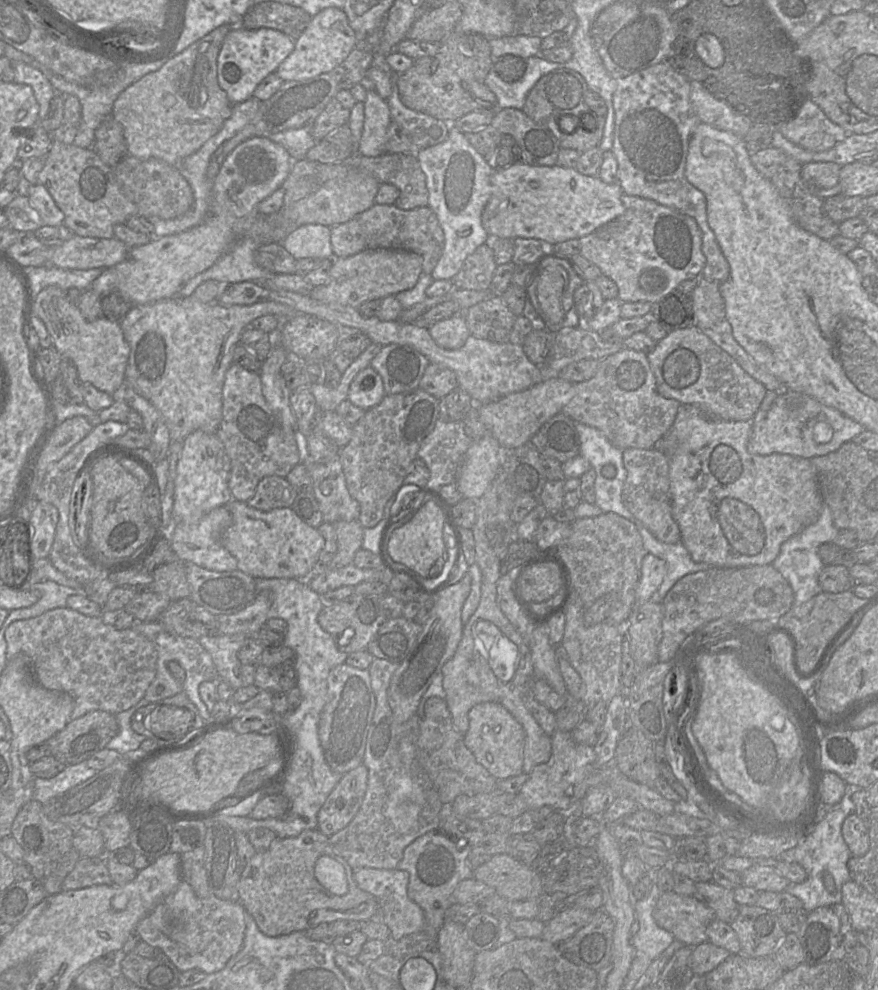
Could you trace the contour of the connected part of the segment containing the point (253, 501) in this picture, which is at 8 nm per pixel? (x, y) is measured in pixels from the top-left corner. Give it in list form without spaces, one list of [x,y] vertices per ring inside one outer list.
[[[266,476],[258,483],[255,495],[246,503],[261,511],[290,508],[296,495],[296,490],[285,478]]]

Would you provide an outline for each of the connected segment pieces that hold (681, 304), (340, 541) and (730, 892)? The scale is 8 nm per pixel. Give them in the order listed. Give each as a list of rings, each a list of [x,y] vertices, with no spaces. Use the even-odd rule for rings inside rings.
[[[676,289],[652,305],[652,316],[668,331],[694,325],[692,294],[683,294]]]
[[[359,520],[332,523],[337,536],[337,552],[326,569],[339,569],[353,563],[356,552],[362,548],[363,532]]]
[[[713,881],[697,882],[693,896],[711,908],[715,917],[725,923],[731,924],[739,913],[739,905],[734,900],[734,890]]]

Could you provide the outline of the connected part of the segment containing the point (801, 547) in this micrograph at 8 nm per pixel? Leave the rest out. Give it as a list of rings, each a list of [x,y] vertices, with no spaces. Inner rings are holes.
[[[823,504],[820,515],[813,524],[781,545],[780,552],[772,565],[789,582],[794,593],[793,605],[800,605],[822,591],[818,578],[825,565],[818,554],[818,548],[824,543],[833,542],[838,532],[839,530],[833,523],[831,509],[828,505]]]

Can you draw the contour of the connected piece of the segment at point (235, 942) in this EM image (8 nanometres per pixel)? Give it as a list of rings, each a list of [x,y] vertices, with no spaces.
[[[184,880],[136,926],[147,944],[159,948],[180,972],[201,970],[212,974],[222,970],[242,948],[246,923],[245,908],[238,902],[215,895],[199,898]]]

